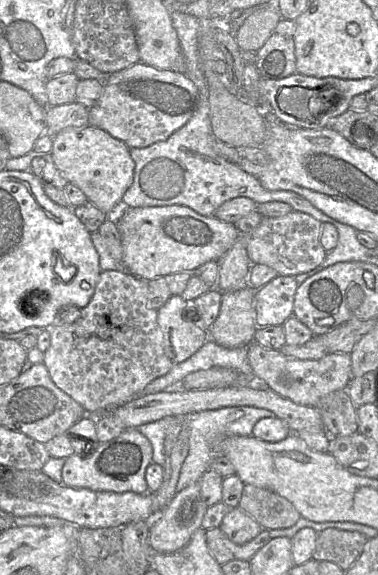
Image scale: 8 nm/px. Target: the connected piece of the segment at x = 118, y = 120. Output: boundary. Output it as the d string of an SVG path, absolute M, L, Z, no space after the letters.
M138 62L123 70L108 74L107 79L103 82L101 97L94 106L89 108L88 122L121 140L129 149L145 148L166 140L183 127L195 114L199 103L199 90L184 73L160 70Z

